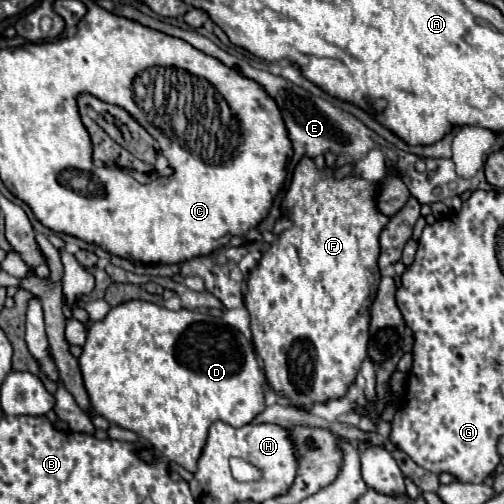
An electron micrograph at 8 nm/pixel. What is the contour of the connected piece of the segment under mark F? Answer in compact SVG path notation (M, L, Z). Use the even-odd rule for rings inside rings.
M302 159L298 163L298 167L294 169L294 175L292 175L292 185L286 193L286 199L284 199L284 211L290 215L292 219L292 227L288 231L284 231L280 235L280 239L276 243L272 243L272 247L268 249L268 253L262 255L258 267L248 275L248 293L244 297L244 305L250 313L250 329L252 329L252 341L254 341L254 347L256 347L256 353L258 357L262 359L264 363L264 371L266 371L266 383L278 393L278 395L284 395L292 401L294 407L298 409L308 409L310 405L314 403L326 403L330 399L340 399L346 395L348 387L354 383L356 379L356 373L366 357L366 347L368 347L368 323L370 323L370 305L372 305L372 299L376 297L376 291L378 291L378 285L380 285L380 271L378 271L378 253L380 253L380 243L378 243L378 237L380 237L380 231L384 229L384 225L388 223L388 217L384 217L378 209L376 209L376 183L370 183L370 181L364 181L362 177L358 175L350 175L342 181L336 181L334 179L334 169L324 169L320 171L316 167L316 163L312 159Z

